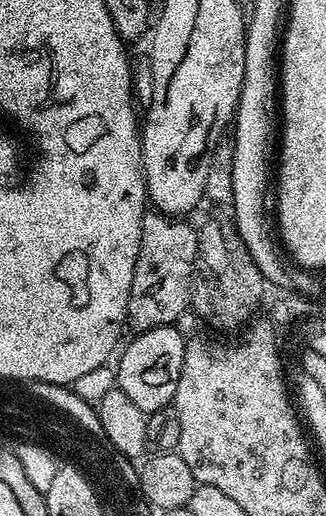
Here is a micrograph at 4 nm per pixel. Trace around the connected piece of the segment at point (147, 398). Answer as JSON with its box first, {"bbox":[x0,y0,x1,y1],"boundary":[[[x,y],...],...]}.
{"bbox":[114,327,186,413],"boundary":[[[179,327],[155,328],[149,332],[133,335],[128,345],[123,345],[118,359],[114,364],[116,373],[116,387],[138,406],[144,413],[156,412],[159,408],[167,408],[176,399],[178,378],[182,374],[184,361],[184,345],[186,336],[179,332]]]}

